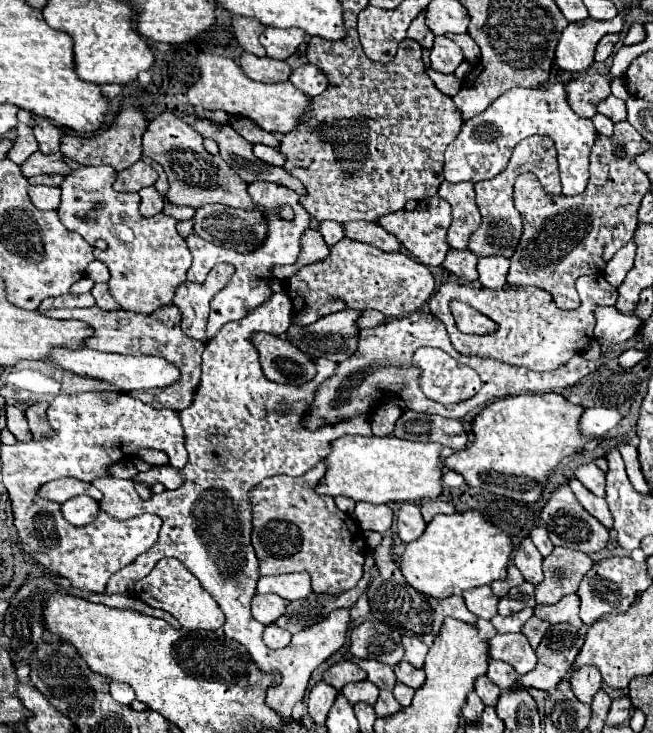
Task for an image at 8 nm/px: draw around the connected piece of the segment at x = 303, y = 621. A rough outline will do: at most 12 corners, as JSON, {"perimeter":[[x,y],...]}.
{"perimeter":[[367,554],[363,578],[343,594],[309,594],[287,604],[275,622],[291,634],[321,622],[337,608],[357,602],[369,584]]}

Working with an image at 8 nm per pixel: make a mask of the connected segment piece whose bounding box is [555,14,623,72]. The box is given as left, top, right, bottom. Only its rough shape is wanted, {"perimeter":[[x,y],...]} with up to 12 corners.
{"perimeter":[[613,20],[571,22],[561,32],[555,62],[569,72],[593,64],[605,34],[623,30]]}

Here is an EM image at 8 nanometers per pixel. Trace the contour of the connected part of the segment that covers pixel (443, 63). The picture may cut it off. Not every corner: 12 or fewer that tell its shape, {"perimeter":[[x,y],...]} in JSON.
{"perimeter":[[447,36],[431,48],[431,68],[451,74],[463,62],[461,48]]}

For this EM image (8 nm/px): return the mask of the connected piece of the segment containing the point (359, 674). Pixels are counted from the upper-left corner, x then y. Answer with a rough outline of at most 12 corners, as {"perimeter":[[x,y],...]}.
{"perimeter":[[351,660],[333,664],[323,680],[335,690],[365,680],[365,672]]}

